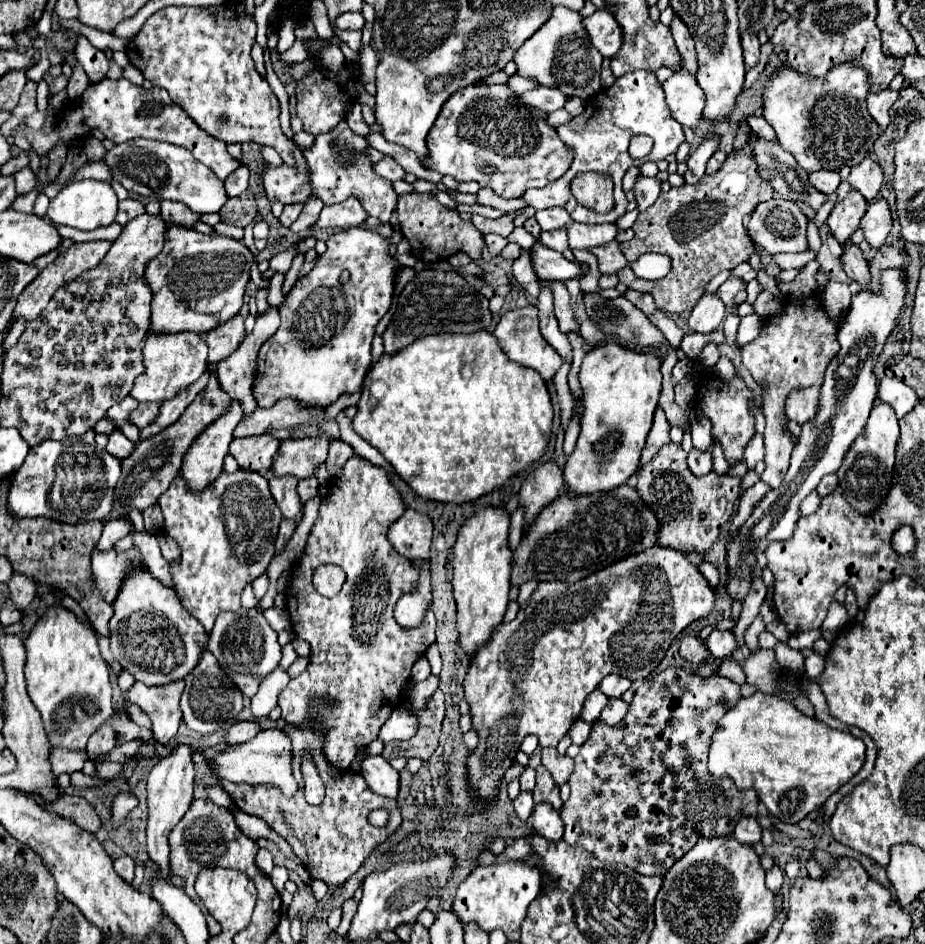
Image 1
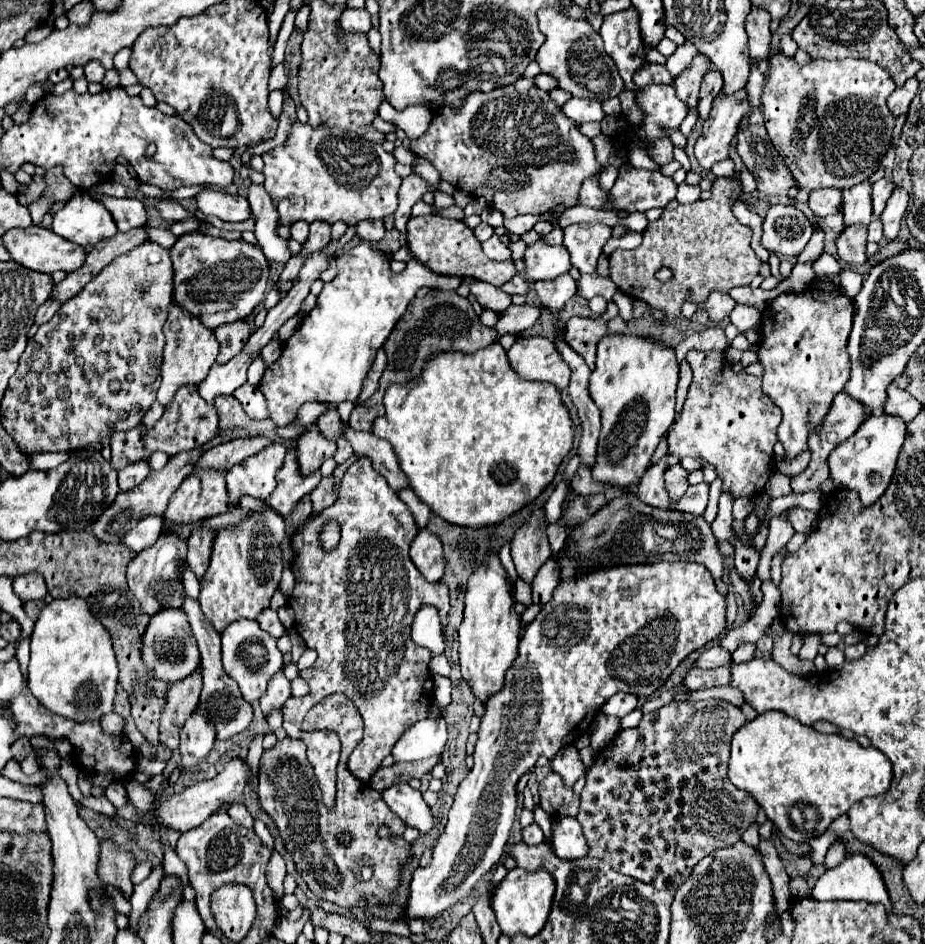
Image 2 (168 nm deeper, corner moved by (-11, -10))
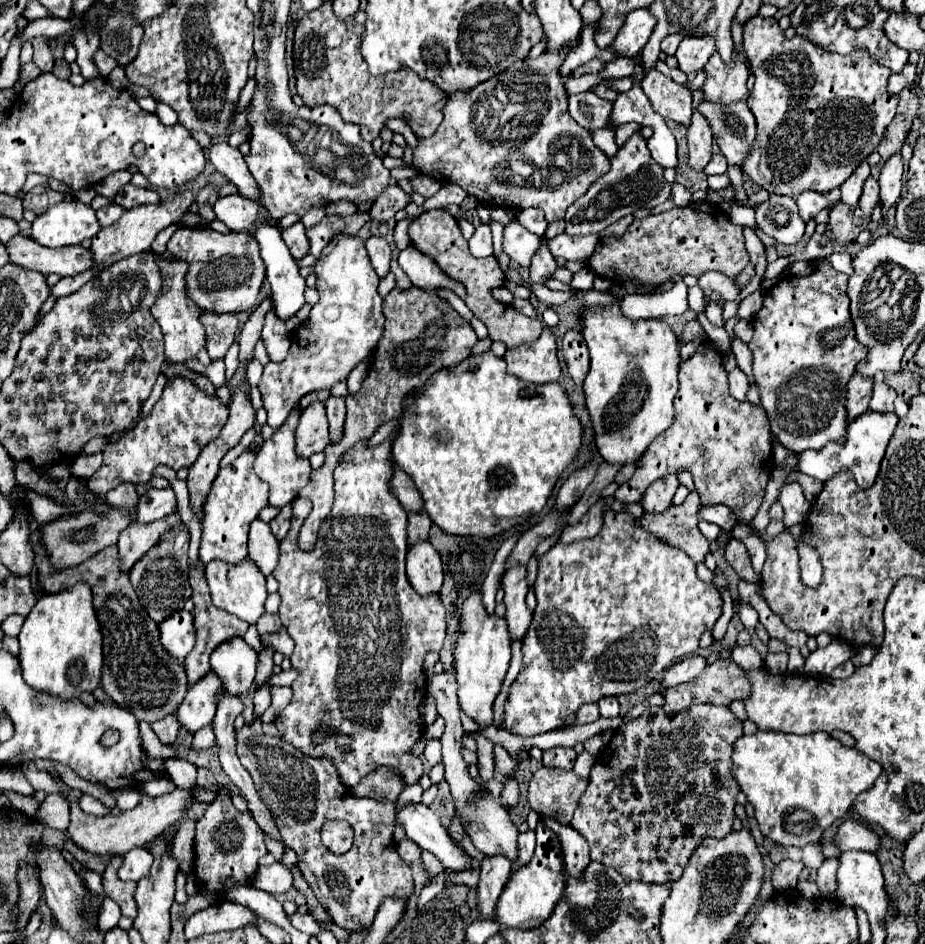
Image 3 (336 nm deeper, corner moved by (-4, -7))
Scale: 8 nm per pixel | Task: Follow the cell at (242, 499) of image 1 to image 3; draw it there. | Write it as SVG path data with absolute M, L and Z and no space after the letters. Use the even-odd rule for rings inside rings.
M212 560L206 564L206 580L212 596L212 604L216 608L222 608L240 620L248 624L256 624L256 620L264 614L264 602L266 602L266 578L260 572L260 568L252 560L242 560L238 564L228 564L222 560Z

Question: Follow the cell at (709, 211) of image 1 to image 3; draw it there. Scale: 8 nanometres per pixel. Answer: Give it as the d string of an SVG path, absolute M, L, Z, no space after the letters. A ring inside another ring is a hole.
M696 202L684 208L672 208L662 214L646 216L642 220L634 220L622 238L602 238L588 258L588 268L594 274L608 278L616 286L624 286L626 282L648 284L648 286L662 286L674 276L702 276L708 270L718 270L730 278L736 278L748 266L748 252L744 248L744 234L740 226L734 226L728 220L728 214L722 212L716 204L710 202Z

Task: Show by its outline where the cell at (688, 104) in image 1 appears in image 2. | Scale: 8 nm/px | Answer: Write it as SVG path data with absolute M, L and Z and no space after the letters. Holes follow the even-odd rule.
M697 53L695 59L691 61L691 65L689 65L689 67L675 79L675 91L677 91L677 97L683 99L689 107L697 107L701 79L705 77L705 73L707 73L711 67L713 67L713 65L709 63L709 59Z

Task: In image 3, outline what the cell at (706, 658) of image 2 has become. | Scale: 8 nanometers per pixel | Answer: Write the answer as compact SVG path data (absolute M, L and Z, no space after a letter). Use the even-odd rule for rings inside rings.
M694 654L694 656L688 656L680 662L676 662L672 668L668 668L664 674L662 674L662 682L664 686L676 686L680 682L688 682L692 678L696 678L706 666L706 658L700 656L700 654Z

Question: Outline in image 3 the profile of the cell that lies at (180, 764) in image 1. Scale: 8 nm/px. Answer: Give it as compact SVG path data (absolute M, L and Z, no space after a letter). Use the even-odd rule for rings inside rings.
M214 672L204 676L204 680L196 682L188 690L184 702L178 708L178 720L184 730L194 734L200 728L212 724L212 718L216 712L216 692L218 690L222 690L222 684Z

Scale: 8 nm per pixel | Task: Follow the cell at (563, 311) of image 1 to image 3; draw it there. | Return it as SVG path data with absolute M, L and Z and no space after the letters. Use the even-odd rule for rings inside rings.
M582 326L580 328L570 328L564 334L562 340L562 354L568 364L568 372L576 384L582 384L586 378L586 372L590 368L590 358L588 358L588 348L582 336Z

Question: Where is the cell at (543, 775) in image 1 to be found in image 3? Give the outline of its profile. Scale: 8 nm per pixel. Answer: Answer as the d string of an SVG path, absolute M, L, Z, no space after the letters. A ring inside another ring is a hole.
M542 766L528 788L528 802L540 814L556 818L560 824L570 824L572 814L588 780L576 778L574 772Z

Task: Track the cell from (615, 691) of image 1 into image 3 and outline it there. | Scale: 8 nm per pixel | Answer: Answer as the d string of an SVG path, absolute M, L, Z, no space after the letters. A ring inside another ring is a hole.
M614 696L600 698L598 706L600 706L600 714L604 718L616 718L620 714L620 704L618 704L618 698L614 698Z

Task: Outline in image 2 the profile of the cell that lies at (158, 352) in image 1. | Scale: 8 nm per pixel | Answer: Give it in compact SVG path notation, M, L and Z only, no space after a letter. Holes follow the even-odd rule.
M171 303L163 331L165 331L167 343L163 349L163 365L161 365L163 379L157 391L157 401L161 405L167 405L181 385L197 385L207 377L207 371L211 369L211 365L219 355L219 343L209 327L203 327L203 323L195 319L195 315L191 315L189 311L183 311L183 307L179 307L177 303Z

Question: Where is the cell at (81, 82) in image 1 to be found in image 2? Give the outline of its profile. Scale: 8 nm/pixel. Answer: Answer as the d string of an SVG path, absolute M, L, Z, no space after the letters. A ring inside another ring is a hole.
M95 61L87 63L87 67L85 67L85 77L87 77L87 81L97 81L97 83L101 83L103 75L105 75L105 67L103 67L101 63L95 63Z

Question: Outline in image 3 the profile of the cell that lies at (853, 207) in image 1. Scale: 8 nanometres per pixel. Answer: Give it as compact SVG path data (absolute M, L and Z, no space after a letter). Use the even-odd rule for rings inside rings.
M864 162L864 164L860 164L860 168L856 168L856 172L844 182L844 188L840 188L840 192L842 192L842 204L848 204L848 206L852 206L852 208L856 208L858 206L858 200L860 200L860 196L862 196L862 186L864 186L864 182L866 182L866 178L870 176L870 166L868 166L868 162Z

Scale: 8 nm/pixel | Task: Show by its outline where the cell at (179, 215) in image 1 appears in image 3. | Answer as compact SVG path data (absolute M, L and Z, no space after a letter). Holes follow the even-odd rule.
M126 184L126 186L120 188L120 192L116 194L114 200L118 204L124 204L124 208L134 208L134 206L144 206L144 204L158 204L160 196L158 196L156 190Z

